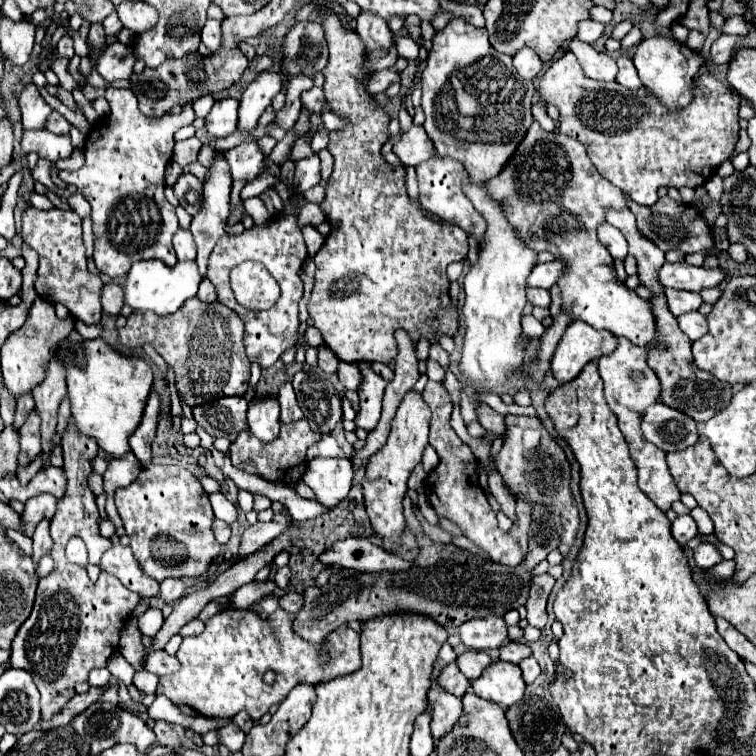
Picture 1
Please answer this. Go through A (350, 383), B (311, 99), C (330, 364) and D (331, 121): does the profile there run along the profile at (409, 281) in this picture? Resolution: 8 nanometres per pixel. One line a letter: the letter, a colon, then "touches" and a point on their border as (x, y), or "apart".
A: touches (349, 362)
B: touches (324, 95)
C: touches (332, 351)
D: touches (340, 115)

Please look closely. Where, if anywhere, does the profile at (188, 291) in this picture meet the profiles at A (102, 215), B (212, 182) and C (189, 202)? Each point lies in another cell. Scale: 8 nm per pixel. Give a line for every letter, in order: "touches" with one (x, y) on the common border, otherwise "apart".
A: touches (149, 259)
B: touches (198, 268)
C: apart

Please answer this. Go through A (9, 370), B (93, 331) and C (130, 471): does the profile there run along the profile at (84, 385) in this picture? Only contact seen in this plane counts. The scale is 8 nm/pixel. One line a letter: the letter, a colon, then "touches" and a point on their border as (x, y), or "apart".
A: touches (59, 341)
B: touches (85, 337)
C: touches (120, 457)

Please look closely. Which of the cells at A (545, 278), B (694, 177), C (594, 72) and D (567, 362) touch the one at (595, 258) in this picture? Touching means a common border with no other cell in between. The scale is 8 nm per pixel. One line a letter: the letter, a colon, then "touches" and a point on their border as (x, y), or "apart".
A: touches (563, 269)
B: touches (593, 163)
C: apart
D: touches (594, 327)

